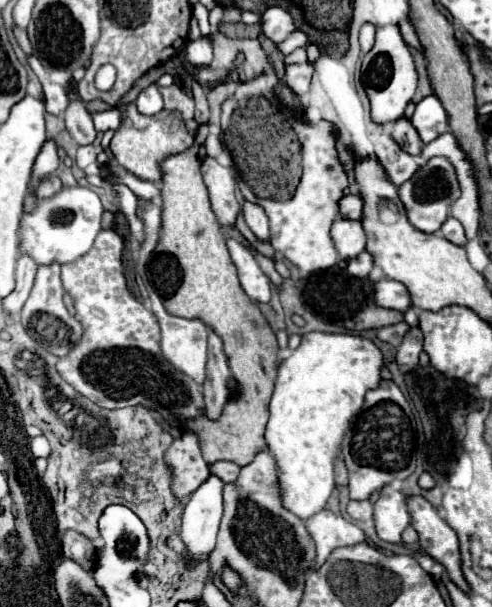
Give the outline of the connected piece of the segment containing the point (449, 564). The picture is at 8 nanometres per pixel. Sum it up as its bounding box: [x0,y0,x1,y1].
[407,495,469,591]

